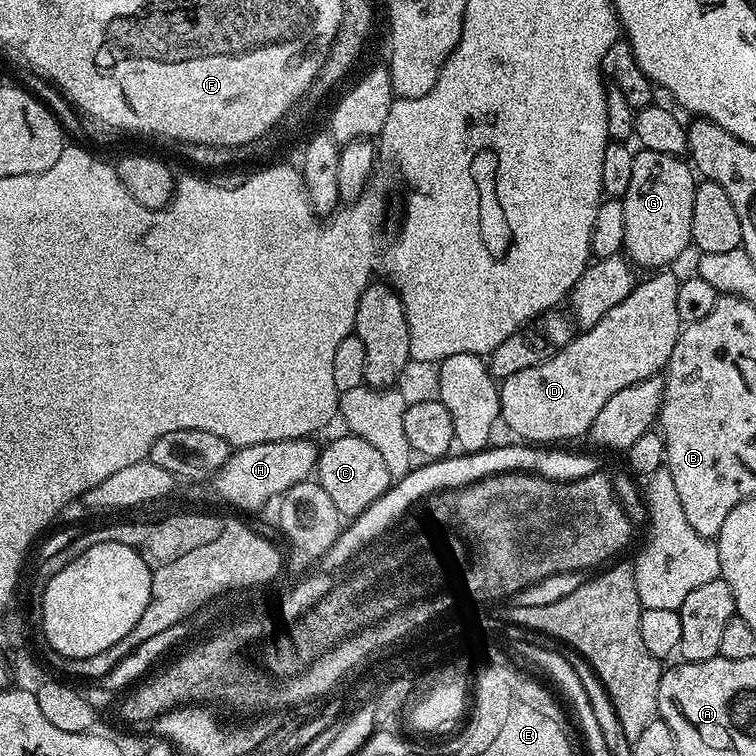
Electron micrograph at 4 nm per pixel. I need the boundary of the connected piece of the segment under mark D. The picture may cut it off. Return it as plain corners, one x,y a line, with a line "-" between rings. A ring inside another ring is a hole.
660,270
655,274
649,275
652,276
649,280
641,279
639,283
637,283
636,289
633,290
630,294
626,294
626,298
622,298
622,302
618,302
618,306
614,306
614,310
610,310
610,314
606,314
606,318
602,318
602,322
598,322
594,326
590,326
589,328
583,329
572,341
567,344
562,351
558,354
554,354
554,358
550,358
546,362
542,362
539,366
530,366
530,370
522,370
519,374
510,374
510,378
506,378
500,385
500,420
502,421
503,427
504,424
509,428
510,431
513,432
513,437
519,438
521,441
527,442
533,446
556,446
561,442
568,442
564,440
576,440
581,436
581,438
587,437
588,431
590,430
590,426
594,422
594,418
598,418
598,410
602,410
602,406
606,406
606,402
610,402
610,398
614,398
614,394
618,394
618,390
626,390
626,386
634,386
638,382
642,382
643,380
648,380
651,376
655,376
657,374
663,373
668,366
668,359
670,358
670,354
674,350
674,346
678,342
678,338
680,337
681,330
681,322
678,318
678,286
680,285
681,277
679,275
675,276
672,273
672,270

